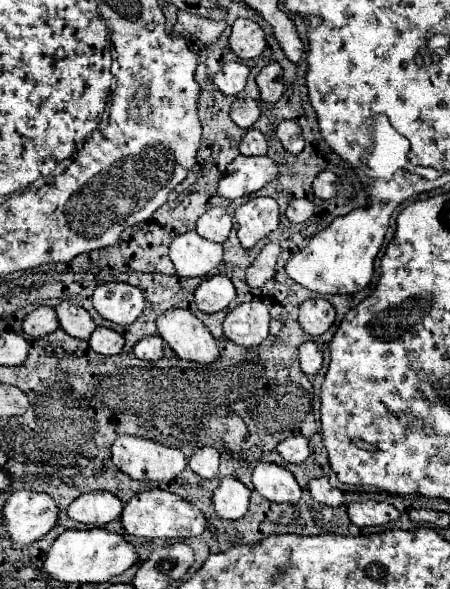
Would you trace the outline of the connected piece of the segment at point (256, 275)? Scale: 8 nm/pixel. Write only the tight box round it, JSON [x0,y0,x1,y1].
[246,242,280,286]

